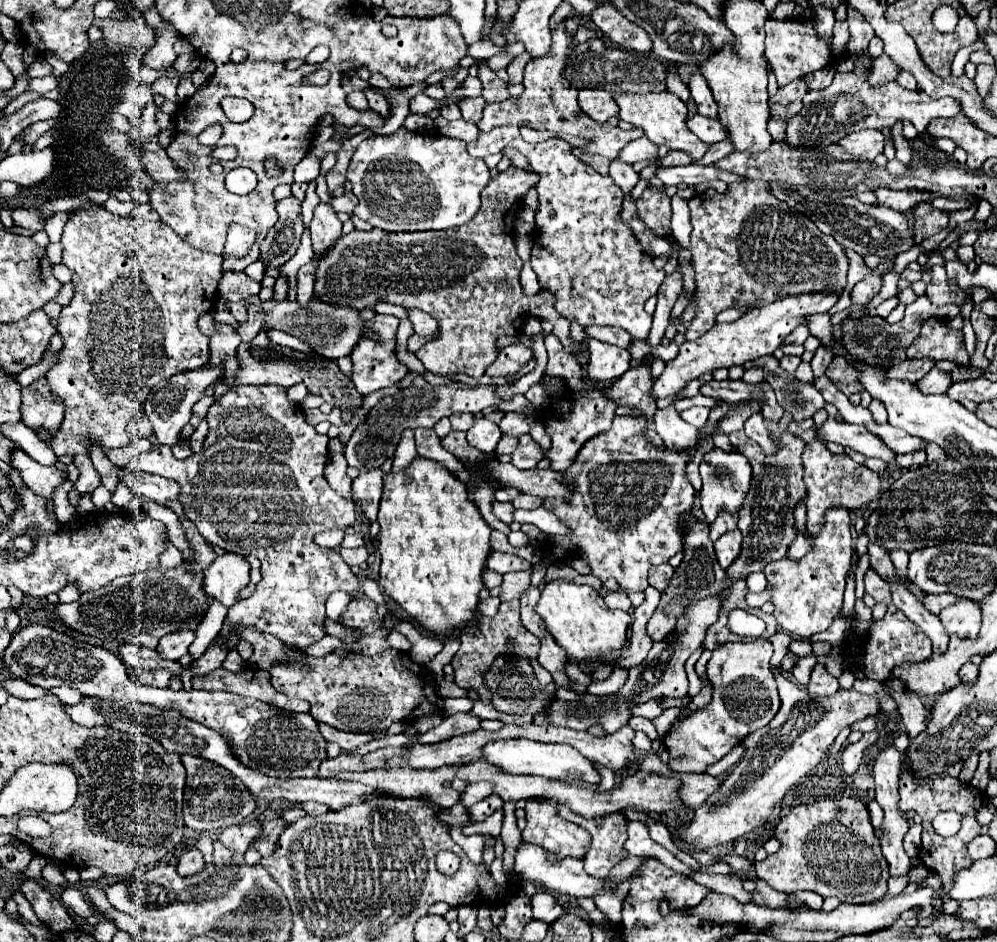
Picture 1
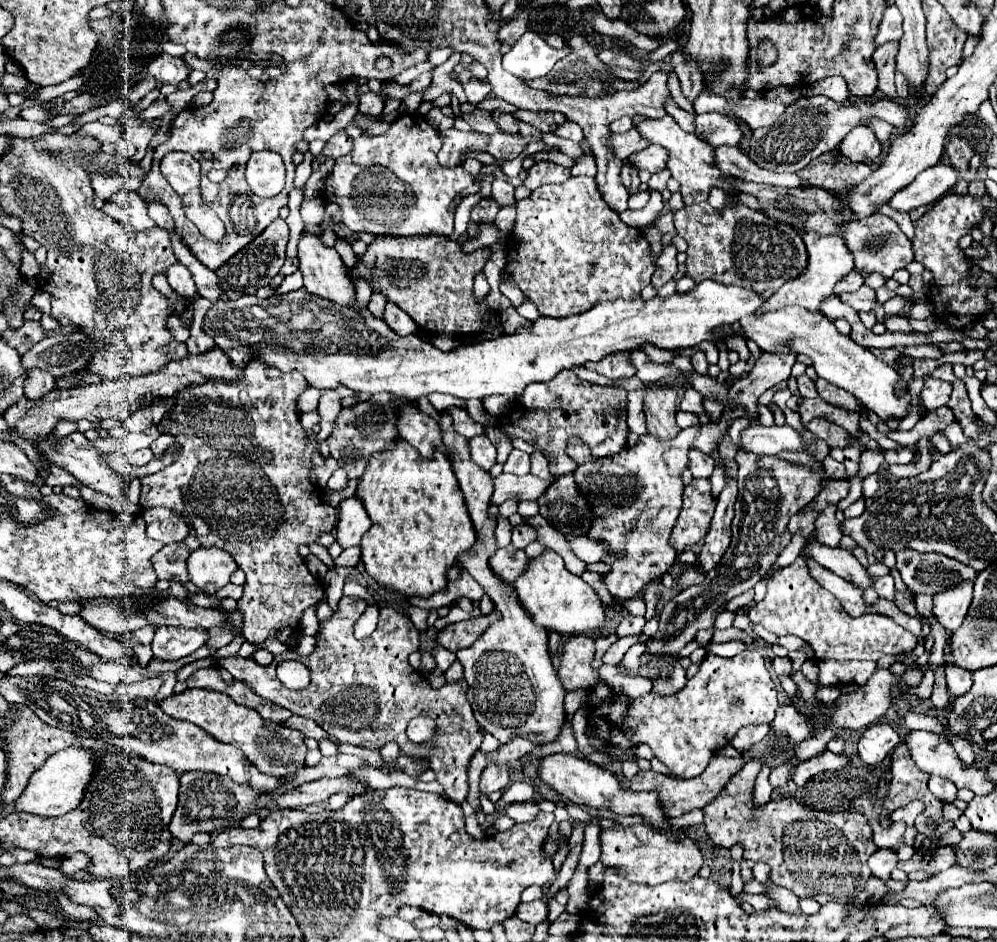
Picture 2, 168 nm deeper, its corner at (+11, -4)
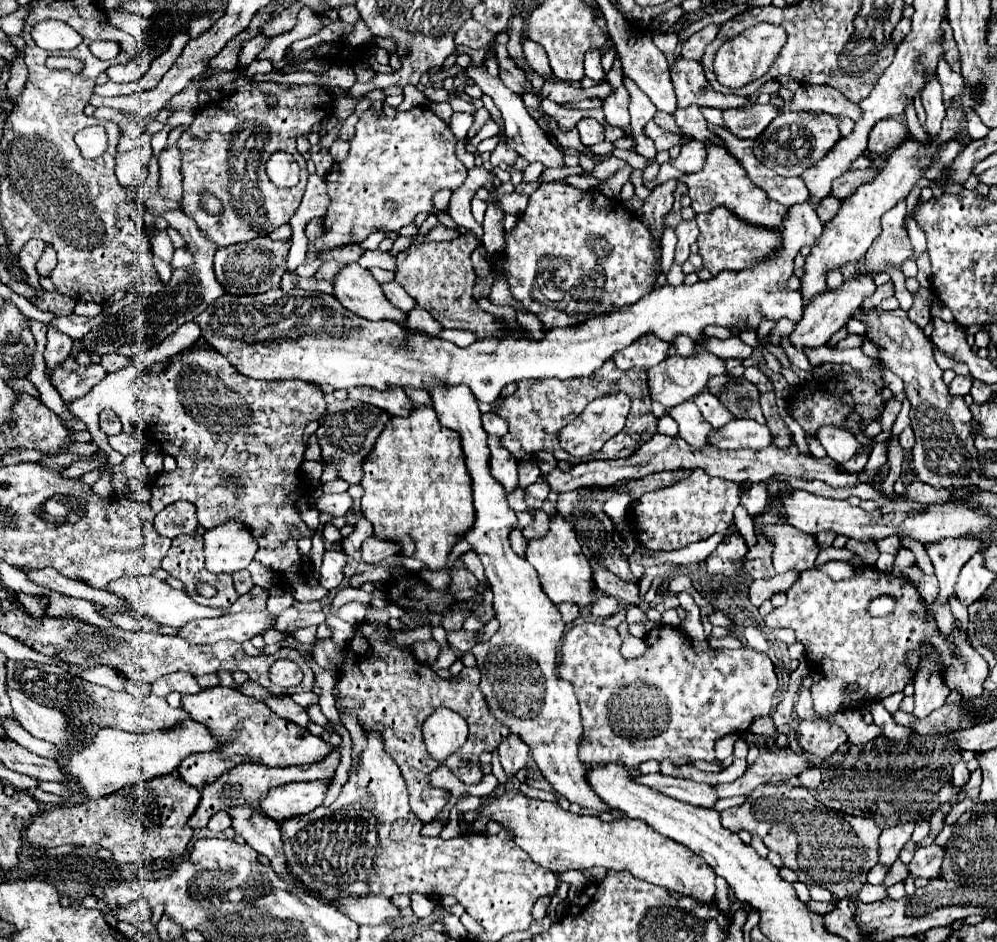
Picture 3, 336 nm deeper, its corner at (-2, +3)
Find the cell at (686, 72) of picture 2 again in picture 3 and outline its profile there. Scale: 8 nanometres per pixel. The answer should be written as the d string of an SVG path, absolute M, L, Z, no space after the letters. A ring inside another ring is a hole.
M711 23L711 25L707 25L707 27L699 29L699 31L693 33L693 35L685 41L685 45L681 47L681 57L683 57L683 59L701 61L705 47L717 37L717 33L719 33L719 25L715 25L715 23Z

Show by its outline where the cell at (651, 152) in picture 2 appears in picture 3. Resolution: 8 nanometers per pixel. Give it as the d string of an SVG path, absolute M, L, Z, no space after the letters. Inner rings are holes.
M691 141L681 147L681 155L677 161L673 161L673 167L677 167L679 171L695 173L703 169L703 163L705 163L705 143Z

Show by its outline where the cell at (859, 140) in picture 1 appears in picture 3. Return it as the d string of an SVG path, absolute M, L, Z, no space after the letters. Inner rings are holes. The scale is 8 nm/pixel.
M897 119L879 121L869 133L869 151L877 155L889 153L891 149L899 147L899 143L907 139L907 135L909 135L909 127L903 121Z

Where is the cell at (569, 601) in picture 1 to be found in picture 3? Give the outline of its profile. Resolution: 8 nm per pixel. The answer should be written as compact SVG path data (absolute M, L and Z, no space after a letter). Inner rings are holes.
M557 513L555 517L549 519L549 531L541 539L527 541L525 559L535 567L541 587L553 603L571 601L571 603L577 603L579 607L587 607L595 601L595 587L591 579L593 571L585 555L581 553L581 545L577 541L573 525L563 515Z

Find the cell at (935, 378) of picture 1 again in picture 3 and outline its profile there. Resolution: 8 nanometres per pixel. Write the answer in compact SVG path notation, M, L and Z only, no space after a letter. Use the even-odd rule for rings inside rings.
M957 375L953 381L951 381L951 385L949 385L949 389L951 389L951 393L953 395L967 395L969 393L969 389L971 389L971 385L973 385L973 377L971 375Z

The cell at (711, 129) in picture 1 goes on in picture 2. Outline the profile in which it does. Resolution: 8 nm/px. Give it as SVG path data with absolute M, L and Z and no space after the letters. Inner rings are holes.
M710 112L710 114L696 114L694 118L694 126L696 126L696 134L706 140L710 146L722 146L722 144L728 144L728 146L738 146L740 138L742 138L742 132L738 128L738 124L730 118L730 116L724 116L724 114L716 114L716 112Z

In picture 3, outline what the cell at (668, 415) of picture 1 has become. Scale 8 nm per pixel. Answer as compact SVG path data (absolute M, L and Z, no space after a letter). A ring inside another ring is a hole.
M701 345L697 347L697 351L689 357L681 357L681 355L671 355L667 357L663 363L651 367L649 371L649 393L653 401L659 401L661 405L679 405L687 399L693 399L695 395L703 393L707 389L707 381L715 375L723 375L727 373L725 369L725 359L705 351Z

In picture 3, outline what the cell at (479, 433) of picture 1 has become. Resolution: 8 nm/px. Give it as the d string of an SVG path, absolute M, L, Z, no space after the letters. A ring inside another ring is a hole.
M489 435L487 445L490 449L491 477L503 485L505 495L511 495L519 487L519 483L517 483L517 459L507 449L501 447L497 436Z

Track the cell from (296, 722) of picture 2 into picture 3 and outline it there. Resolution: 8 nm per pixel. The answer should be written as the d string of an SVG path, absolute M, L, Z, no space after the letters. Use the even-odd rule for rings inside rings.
M269 695L265 699L265 705L279 717L289 719L293 723L297 723L299 727L307 727L311 723L305 707L297 705L289 695Z

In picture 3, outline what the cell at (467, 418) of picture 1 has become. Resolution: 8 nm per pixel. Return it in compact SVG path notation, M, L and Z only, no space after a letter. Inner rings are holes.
M483 413L481 419L483 419L483 429L485 429L489 435L503 437L503 435L507 433L507 421L501 419L497 413Z

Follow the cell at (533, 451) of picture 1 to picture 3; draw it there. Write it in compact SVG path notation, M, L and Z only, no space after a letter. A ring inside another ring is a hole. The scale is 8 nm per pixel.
M533 457L519 461L519 487L521 489L525 489L531 483L535 483L539 475L541 475L541 471L539 471L539 467L537 467L537 463L535 463Z

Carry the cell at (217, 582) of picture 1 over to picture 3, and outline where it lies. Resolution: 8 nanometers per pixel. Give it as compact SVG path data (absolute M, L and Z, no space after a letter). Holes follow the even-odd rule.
M231 517L223 525L217 525L203 533L205 537L205 561L211 573L235 573L245 569L257 547L249 525L241 517Z

